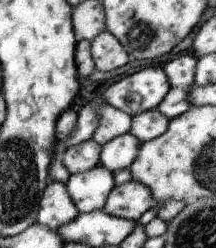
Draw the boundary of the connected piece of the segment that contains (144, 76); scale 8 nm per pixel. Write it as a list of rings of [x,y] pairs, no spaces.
[[[143,68],[108,86],[103,98],[106,104],[131,118],[145,110],[155,109],[170,88],[162,68]]]

